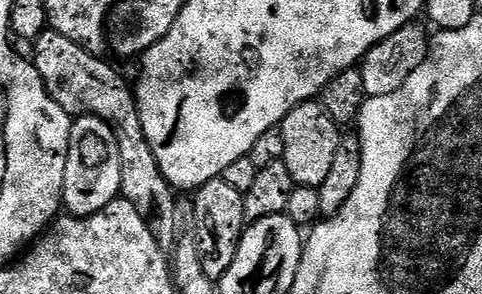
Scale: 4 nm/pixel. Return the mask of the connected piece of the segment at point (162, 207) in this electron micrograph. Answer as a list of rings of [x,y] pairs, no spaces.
[[[50,27],[45,29],[44,34],[36,40],[34,49],[36,49],[34,64],[38,67],[38,75],[42,75],[44,86],[50,91],[54,103],[58,103],[58,107],[62,107],[62,111],[66,111],[69,117],[73,119],[77,117],[97,117],[106,122],[114,131],[114,135],[118,139],[118,155],[122,158],[120,197],[125,201],[132,201],[134,207],[138,207],[138,215],[142,215],[142,219],[146,219],[146,227],[150,227],[154,239],[158,239],[158,243],[165,251],[175,250],[178,240],[176,228],[180,225],[179,219],[176,218],[176,197],[178,197],[178,193],[177,190],[172,188],[172,184],[164,178],[162,167],[158,167],[158,159],[154,155],[154,151],[150,151],[150,139],[146,139],[146,131],[142,131],[142,119],[130,81],[128,85],[127,79],[114,66],[107,65],[103,56],[78,47],[78,43],[66,39],[66,35],[54,31]]]

